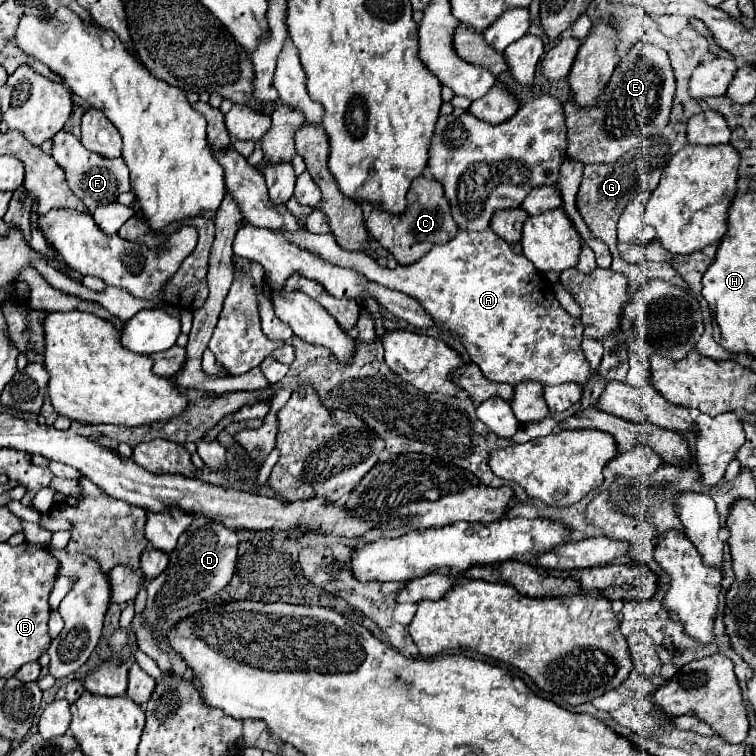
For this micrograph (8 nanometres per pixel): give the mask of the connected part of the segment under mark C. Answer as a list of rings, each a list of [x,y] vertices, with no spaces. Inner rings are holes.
[[[426,177],[414,179],[410,191],[408,191],[408,211],[404,215],[390,215],[382,209],[374,207],[368,217],[368,233],[372,239],[380,243],[388,253],[394,255],[398,265],[412,265],[418,259],[422,259],[434,245],[448,243],[456,237],[458,227],[450,215],[448,199],[444,197],[442,185],[438,181],[430,181]]]

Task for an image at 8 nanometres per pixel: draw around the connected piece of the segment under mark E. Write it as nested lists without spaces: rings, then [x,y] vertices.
[[[642,43],[642,51],[640,51],[640,57],[636,63],[636,45],[634,45],[634,49],[630,49],[620,59],[608,85],[604,87],[604,93],[598,97],[598,101],[592,107],[582,109],[580,105],[574,103],[572,97],[564,105],[566,125],[568,125],[568,157],[582,161],[582,163],[614,163],[618,157],[622,157],[630,149],[638,147],[640,139],[644,139],[650,133],[658,133],[658,131],[662,131],[662,127],[666,127],[670,109],[672,109],[674,89],[676,89],[676,83],[674,83],[674,73],[670,67],[668,53],[656,45]]]

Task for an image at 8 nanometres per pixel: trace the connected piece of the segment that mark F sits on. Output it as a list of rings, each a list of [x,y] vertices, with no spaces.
[[[60,131],[58,135],[54,135],[54,139],[52,139],[52,157],[64,169],[70,189],[74,191],[74,195],[78,195],[78,199],[88,207],[90,213],[96,211],[96,207],[100,207],[100,205],[116,203],[118,195],[130,191],[130,187],[132,187],[130,177],[128,177],[128,167],[126,167],[122,157],[106,159],[106,157],[94,153],[94,151],[88,151],[80,143],[80,139],[76,139],[68,131]]]

